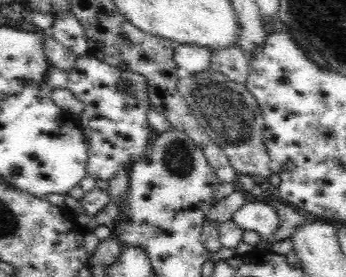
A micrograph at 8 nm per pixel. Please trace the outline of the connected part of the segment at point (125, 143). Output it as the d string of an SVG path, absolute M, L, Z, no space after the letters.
M83 55L77 59L77 64L71 72L63 72L50 66L47 81L53 88L67 88L85 103L85 108L74 118L75 126L85 133L89 141L89 160L87 160L87 174L96 180L109 180L113 173L123 165L127 168L145 150L152 127L147 122L145 111L150 102L146 95L146 80L138 74L123 72L120 68L109 66L91 55Z

